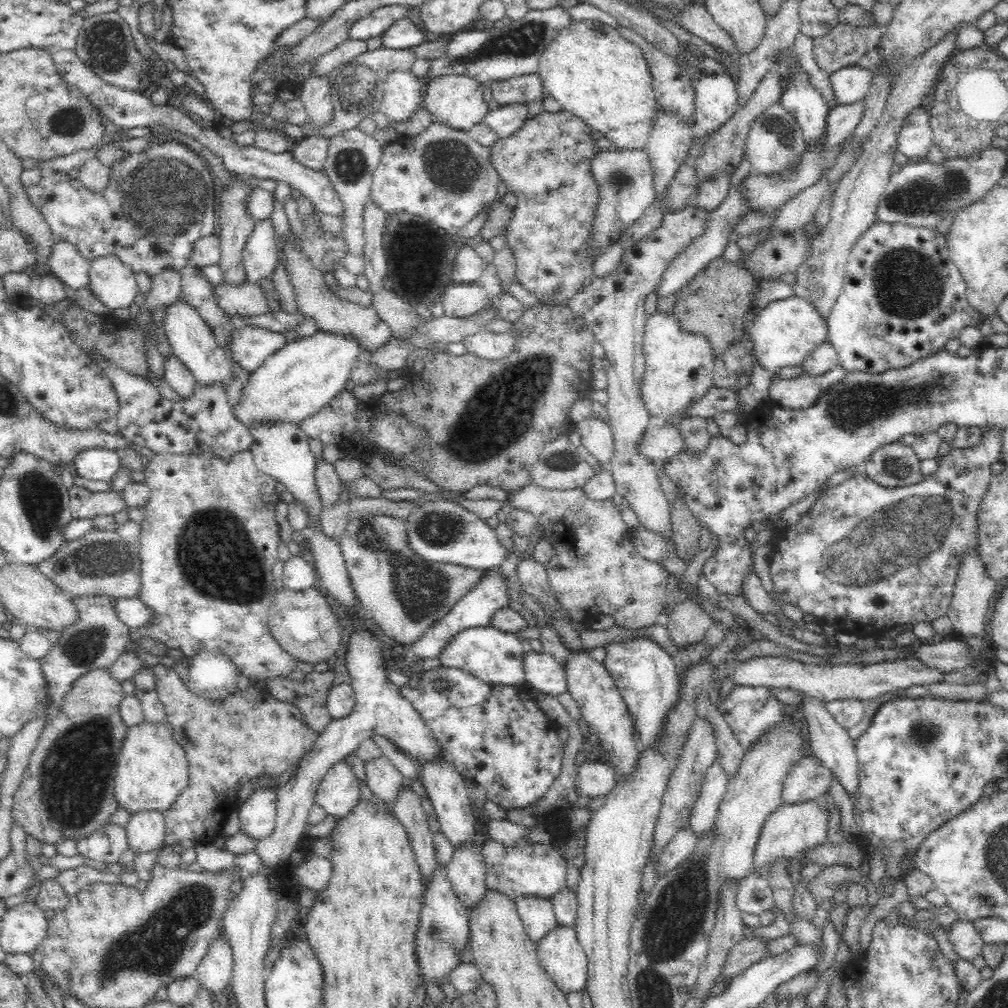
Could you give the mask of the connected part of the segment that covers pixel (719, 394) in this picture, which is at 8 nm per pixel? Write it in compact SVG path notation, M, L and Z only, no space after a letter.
M713 386L700 400L692 402L686 408L682 418L698 415L706 419L720 411L732 411L736 406L738 406L738 391Z

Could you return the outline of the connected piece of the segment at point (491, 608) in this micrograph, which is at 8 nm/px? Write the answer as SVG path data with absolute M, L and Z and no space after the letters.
M498 569L488 570L486 573L479 584L476 584L458 603L452 606L448 614L436 620L416 642L411 644L414 654L420 660L438 659L448 641L452 640L452 636L456 636L467 628L490 625L490 620L496 612L508 605L510 599L508 599L507 578Z

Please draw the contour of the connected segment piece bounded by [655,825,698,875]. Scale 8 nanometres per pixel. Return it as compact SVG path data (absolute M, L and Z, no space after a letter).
M685 825L672 837L672 840L660 851L655 870L660 875L674 870L693 853L698 834L689 825Z

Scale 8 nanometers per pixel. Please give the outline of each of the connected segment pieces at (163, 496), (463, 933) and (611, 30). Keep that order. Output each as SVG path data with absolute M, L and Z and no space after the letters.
M246 449L235 452L230 458L224 459L212 451L201 453L156 453L149 455L148 463L143 468L143 483L150 489L150 496L146 503L145 520L141 523L141 536L137 543L141 561L141 590L137 597L142 600L148 609L152 609L152 624L144 624L144 628L134 628L130 632L130 640L138 642L141 639L152 637L162 642L168 649L180 649L184 657L192 658L194 654L208 650L213 654L224 654L248 679L255 677L257 680L266 680L274 677L290 677L297 667L297 660L285 652L268 628L268 609L270 603L276 598L278 588L273 578L272 569L278 561L278 546L281 542L280 526L276 521L276 504L279 502L276 493L277 480L260 472L253 459L253 454Z
M438 862L440 870L424 886L420 920L416 930L416 956L420 965L420 980L425 982L448 981L448 973L461 962L459 952L470 948L468 908L456 896L445 875L445 868Z
M571 19L541 54L538 75L546 95L553 96L562 105L562 110L574 114L582 123L592 127L599 136L610 138L616 149L646 147L658 106L652 74L641 49L620 36L615 27L602 21Z

